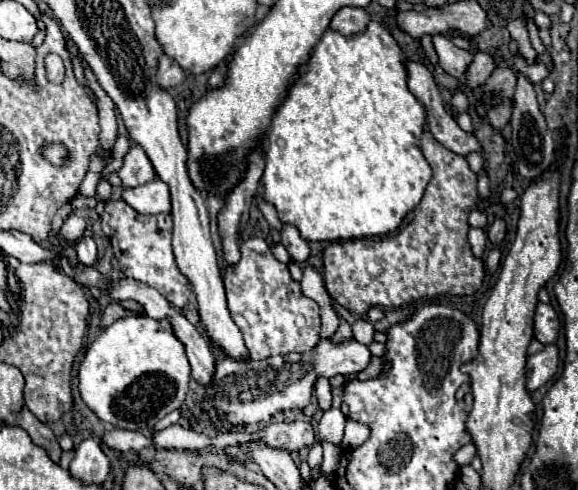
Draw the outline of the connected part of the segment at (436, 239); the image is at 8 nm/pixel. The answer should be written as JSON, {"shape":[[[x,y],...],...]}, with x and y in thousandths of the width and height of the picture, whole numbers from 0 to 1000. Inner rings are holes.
{"shape":[[[742,267],[728,276],[728,308],[739,324],[739,333],[749,345],[749,365],[742,369],[735,398],[728,414],[715,427],[715,451],[683,471],[670,484],[635,484],[635,488],[607,488],[607,492],[580,492],[569,496],[559,512],[559,561],[569,602],[600,627],[611,643],[625,647],[638,635],[638,627],[690,627],[708,618],[711,610],[725,606],[753,606],[753,602],[815,602],[822,598],[836,578],[836,533],[822,529],[808,492],[811,455],[808,439],[825,422],[829,394],[825,394],[825,357],[811,345],[808,320],[791,316],[777,304],[770,304]],[[638,537],[656,541],[656,561],[642,561],[635,541]]]}

